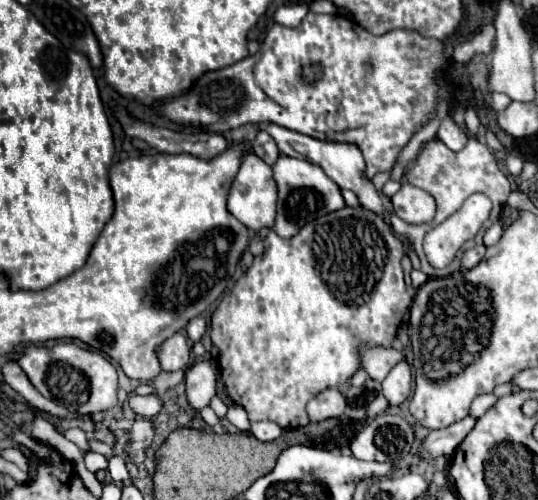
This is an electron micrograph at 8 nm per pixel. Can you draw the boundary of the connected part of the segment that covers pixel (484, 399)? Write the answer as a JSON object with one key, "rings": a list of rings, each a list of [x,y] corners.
{"rings":[[[480,395],[480,397],[476,397],[474,399],[474,403],[472,403],[472,407],[470,407],[470,415],[474,417],[474,419],[478,419],[478,417],[482,417],[492,405],[496,403],[496,397],[494,395]]]}

